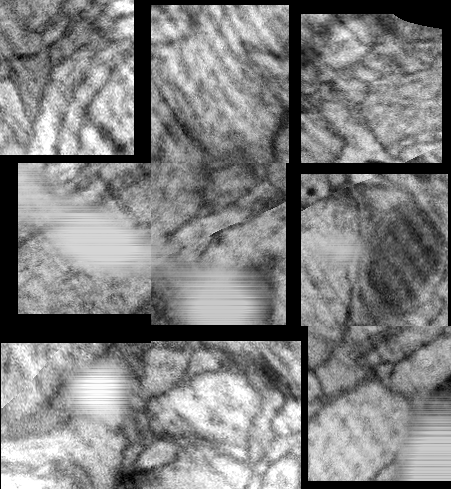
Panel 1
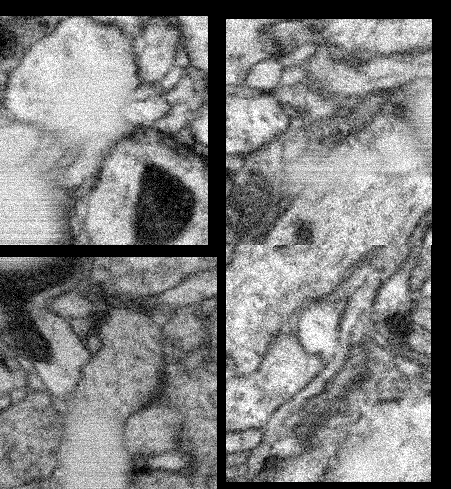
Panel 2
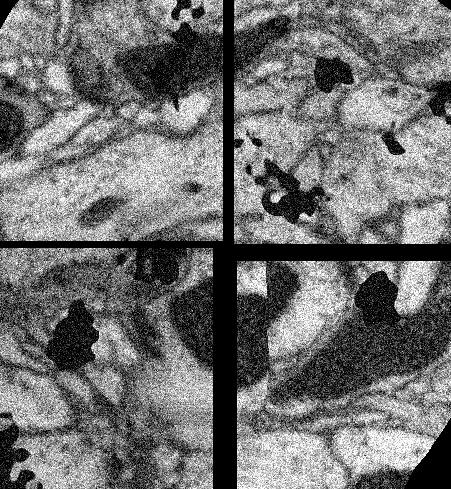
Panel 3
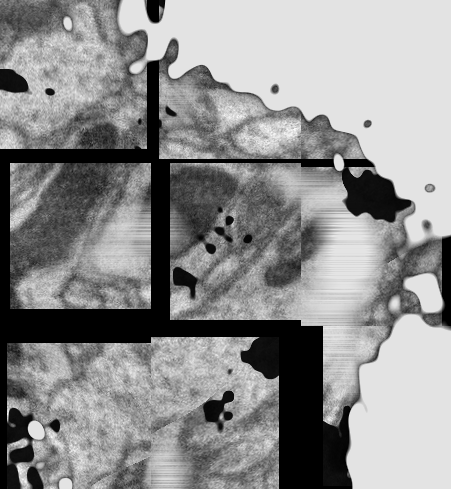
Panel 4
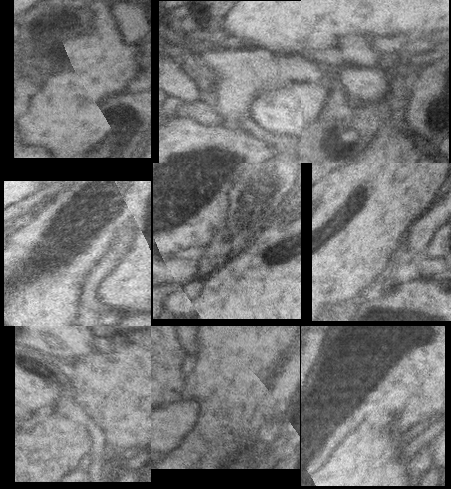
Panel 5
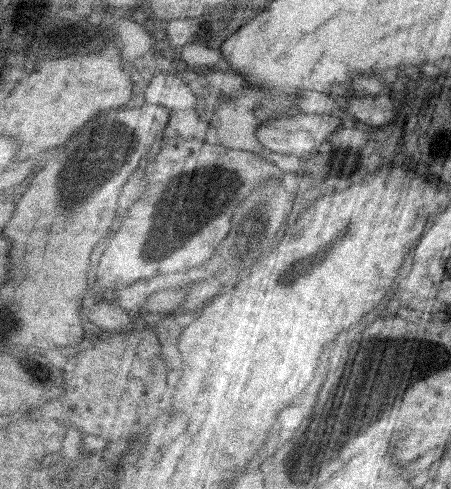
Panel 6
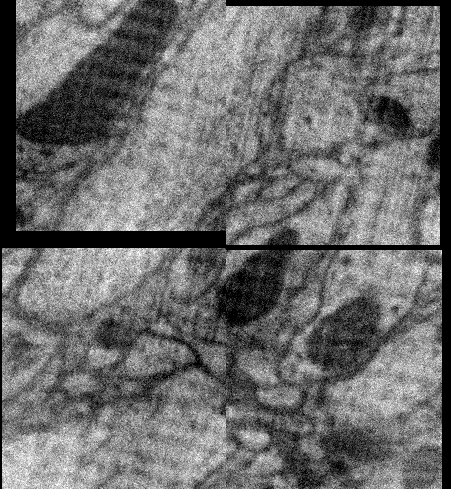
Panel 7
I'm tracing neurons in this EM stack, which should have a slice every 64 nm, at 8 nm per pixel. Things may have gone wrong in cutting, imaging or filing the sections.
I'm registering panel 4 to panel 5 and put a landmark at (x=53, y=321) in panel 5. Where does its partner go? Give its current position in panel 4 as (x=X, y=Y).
(x=51, y=290)

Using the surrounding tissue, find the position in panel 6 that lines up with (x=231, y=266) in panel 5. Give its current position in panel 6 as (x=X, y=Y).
(x=231, y=291)

